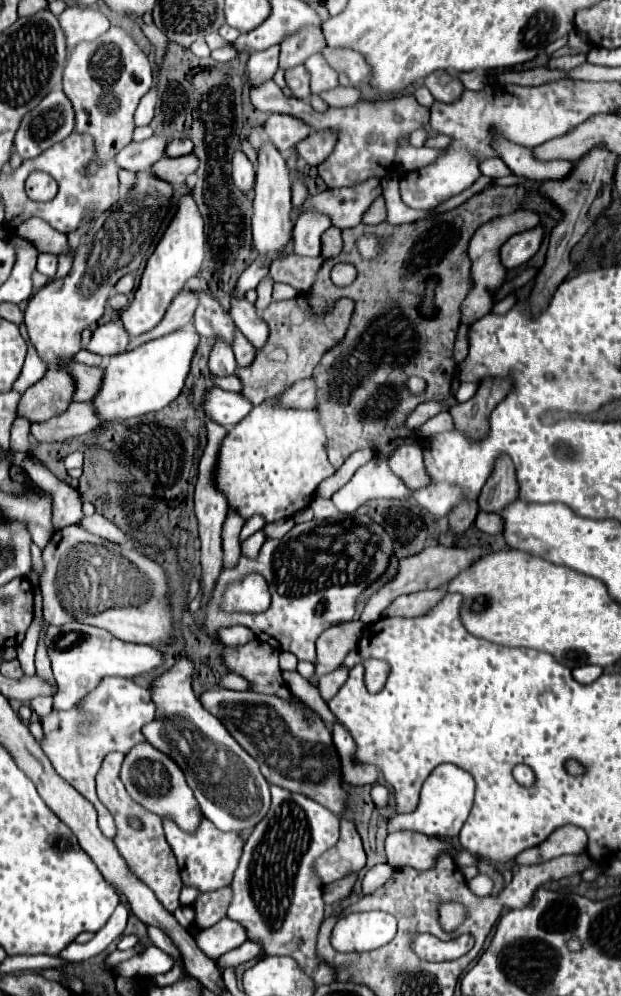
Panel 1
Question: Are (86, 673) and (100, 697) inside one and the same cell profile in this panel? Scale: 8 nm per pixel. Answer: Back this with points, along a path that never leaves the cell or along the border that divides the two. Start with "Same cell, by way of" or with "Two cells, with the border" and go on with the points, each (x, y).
Two cells, with the border (53, 707), (59, 710), (72, 709), (72, 707), (76, 706), (91, 690), (94, 690), (97, 687), (97, 684), (103, 678), (123, 677), (135, 679)

